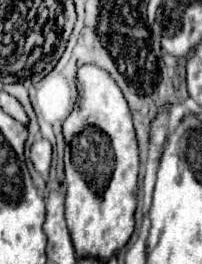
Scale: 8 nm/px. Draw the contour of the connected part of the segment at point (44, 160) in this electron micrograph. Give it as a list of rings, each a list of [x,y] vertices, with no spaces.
[[[38,139],[34,141],[32,145],[32,151],[30,151],[30,159],[34,163],[34,169],[40,173],[40,175],[48,175],[50,171],[50,161],[52,161],[52,147],[46,139]]]

